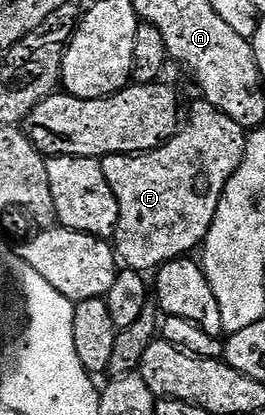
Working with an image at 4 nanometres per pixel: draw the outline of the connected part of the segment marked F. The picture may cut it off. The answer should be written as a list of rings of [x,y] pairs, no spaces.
[[[198,100],[193,111],[188,111],[183,125],[169,141],[148,150],[146,154],[109,154],[101,162],[121,208],[121,219],[115,235],[115,249],[131,270],[156,271],[176,258],[192,255],[204,243],[207,232],[215,220],[223,188],[235,176],[245,155],[246,127],[209,102]]]

